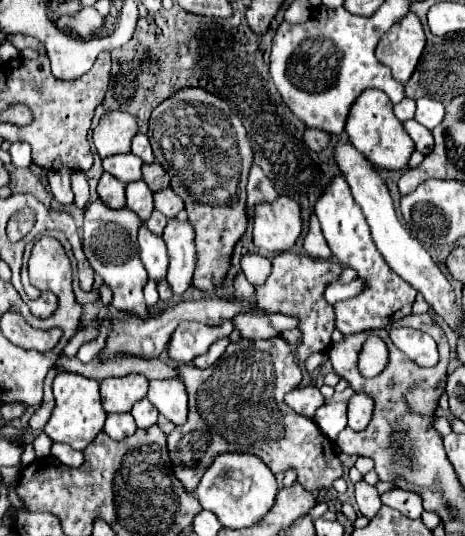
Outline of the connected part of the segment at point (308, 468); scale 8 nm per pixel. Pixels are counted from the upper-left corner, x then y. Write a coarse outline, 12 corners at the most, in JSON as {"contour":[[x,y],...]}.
{"contour":[[239,340],[215,372],[177,368],[189,418],[169,436],[193,492],[223,452],[297,470],[343,476],[335,444],[283,396],[287,342]]}

